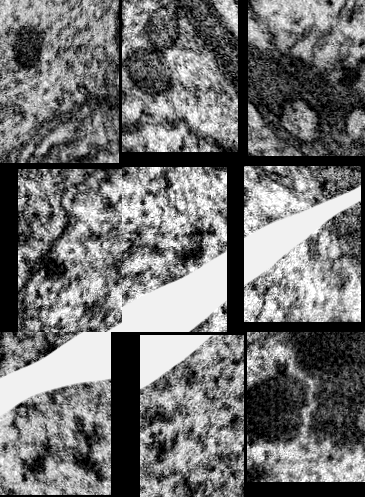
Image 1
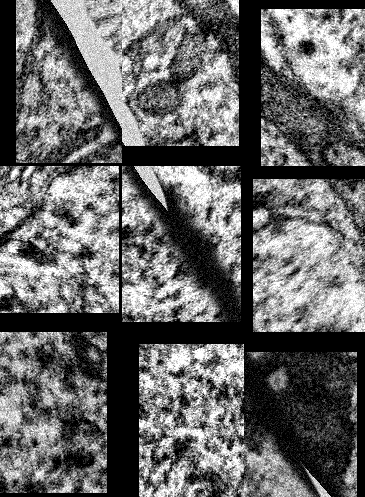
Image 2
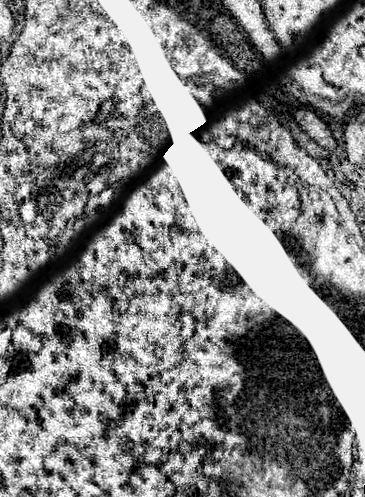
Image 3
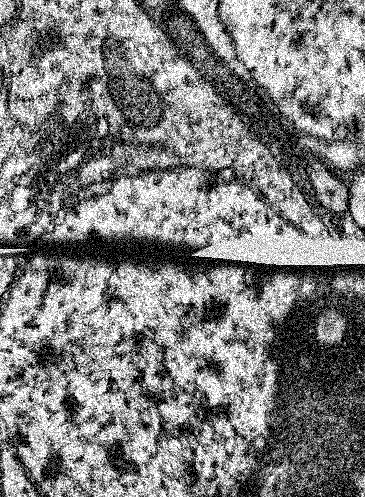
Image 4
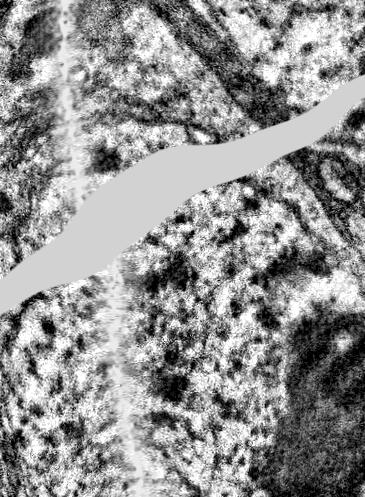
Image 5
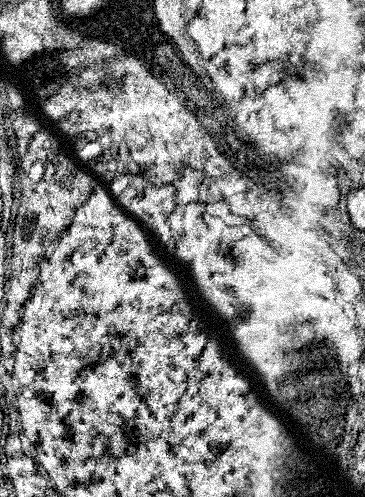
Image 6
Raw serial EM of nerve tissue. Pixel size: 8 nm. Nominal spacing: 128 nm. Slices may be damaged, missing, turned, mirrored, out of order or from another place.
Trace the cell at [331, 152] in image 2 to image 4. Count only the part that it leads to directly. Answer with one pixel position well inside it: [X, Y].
[330, 193]

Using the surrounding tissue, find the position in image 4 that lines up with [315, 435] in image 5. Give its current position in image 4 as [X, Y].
[311, 433]

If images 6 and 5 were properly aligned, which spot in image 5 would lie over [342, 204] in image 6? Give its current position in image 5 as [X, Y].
[358, 207]

